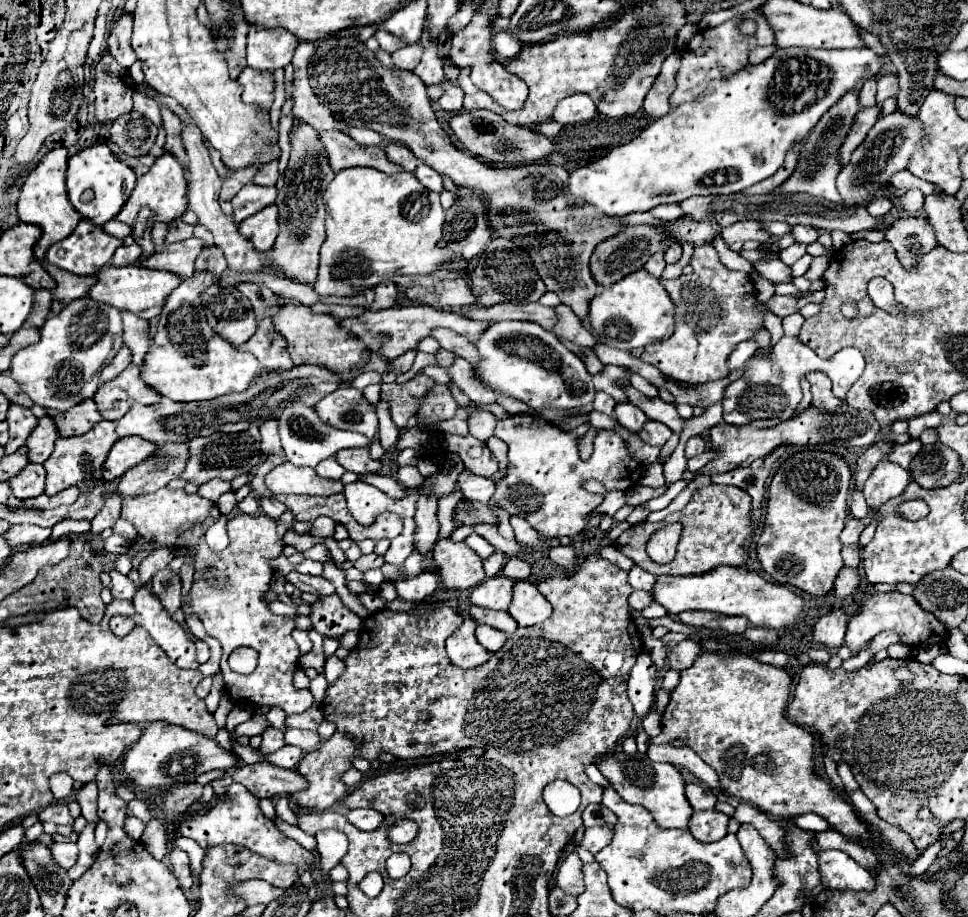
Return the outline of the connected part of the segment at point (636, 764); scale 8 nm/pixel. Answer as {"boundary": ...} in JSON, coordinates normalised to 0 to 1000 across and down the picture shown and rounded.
{"boundary":[[[634,818],[616,831],[620,842],[628,848],[630,857],[651,877],[665,879],[684,903],[711,903],[711,894],[715,890],[715,879],[707,866],[707,851],[702,842],[694,833],[674,831],[667,822],[645,822],[643,818]]]}

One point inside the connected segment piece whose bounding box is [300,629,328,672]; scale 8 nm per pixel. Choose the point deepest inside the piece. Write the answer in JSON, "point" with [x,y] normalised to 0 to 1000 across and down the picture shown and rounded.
{"point":[326,719]}

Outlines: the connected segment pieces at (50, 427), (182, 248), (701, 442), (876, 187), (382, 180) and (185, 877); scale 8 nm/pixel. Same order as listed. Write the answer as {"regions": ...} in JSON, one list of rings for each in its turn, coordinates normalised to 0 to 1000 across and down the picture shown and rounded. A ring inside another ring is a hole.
{"regions":[[[[52,454],[41,456],[39,465],[33,469],[33,473],[29,475],[29,482],[27,482],[29,502],[43,506],[54,495],[58,478],[60,478],[58,475],[58,465],[56,465],[54,456]]],[[[194,260],[182,266],[167,268],[157,279],[145,284],[143,288],[159,294],[171,294],[188,303],[196,303],[200,299],[200,284],[207,275],[209,275],[209,264],[205,260]]],[[[715,475],[709,484],[709,499],[725,495],[727,491],[729,491],[729,478],[727,475]]],[[[930,120],[909,129],[897,144],[895,153],[882,164],[878,179],[874,179],[864,194],[864,203],[866,209],[870,212],[872,222],[895,220],[913,203],[917,203],[917,194],[936,183],[942,164],[946,164],[946,155],[950,153],[950,144],[952,144],[950,131],[944,126],[936,126]]],[[[388,183],[351,185],[335,209],[335,225],[337,262],[331,273],[331,294],[324,308],[324,316],[333,323],[366,323],[378,314],[390,312],[397,301],[407,299],[448,299],[452,294],[483,297],[488,292],[486,284],[481,284],[477,277],[452,270],[459,246],[459,229],[455,225],[455,214],[438,205],[424,188],[411,188],[401,192]]],[[[178,925],[176,933],[174,933],[176,942],[178,942],[178,951],[180,955],[186,960],[186,966],[188,968],[198,968],[200,964],[200,955],[198,955],[198,949],[196,949],[196,940],[194,940],[194,931],[186,925]]]]}

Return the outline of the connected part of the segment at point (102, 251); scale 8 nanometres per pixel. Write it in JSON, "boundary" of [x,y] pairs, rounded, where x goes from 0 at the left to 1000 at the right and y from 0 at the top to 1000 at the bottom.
{"boundary":[[[83,240],[70,260],[50,270],[48,284],[79,301],[97,301],[116,284],[122,268],[126,268],[124,260],[110,255],[103,246],[95,246],[95,242]]]}

